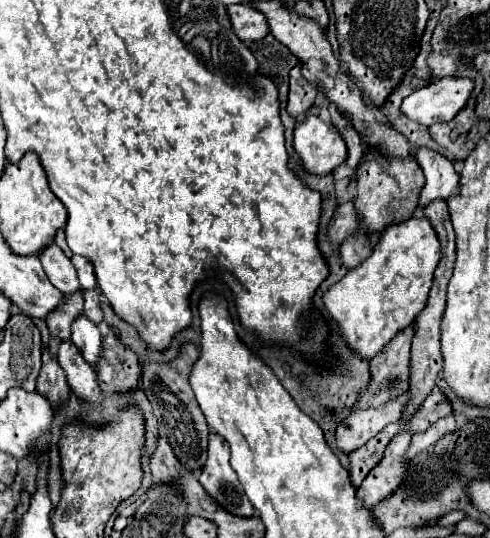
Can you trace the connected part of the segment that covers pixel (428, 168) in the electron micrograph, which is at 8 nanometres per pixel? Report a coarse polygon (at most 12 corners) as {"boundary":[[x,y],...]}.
{"boundary":[[429,148],[415,158],[425,174],[421,210],[459,194],[459,172]]}

